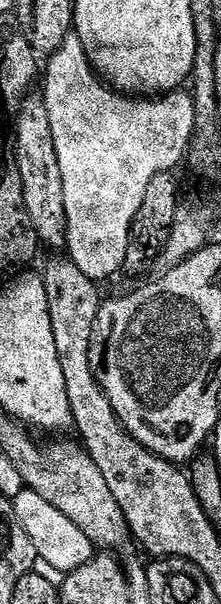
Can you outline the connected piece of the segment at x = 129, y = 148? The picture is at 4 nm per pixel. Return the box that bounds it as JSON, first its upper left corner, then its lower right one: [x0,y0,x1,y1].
[42,35,196,283]

